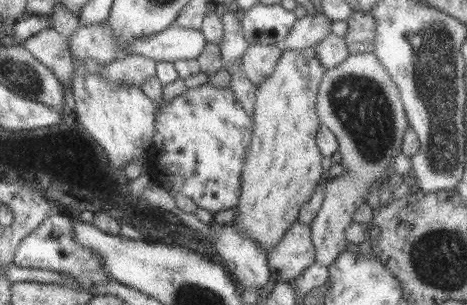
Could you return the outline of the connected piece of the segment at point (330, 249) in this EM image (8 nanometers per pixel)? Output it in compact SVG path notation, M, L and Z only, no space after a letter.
M375 53L350 54L345 62L335 68L327 69L317 92L317 115L321 125L333 132L337 138L338 153L341 154L340 164L345 167L344 175L334 176L324 185L325 198L321 210L317 212L310 222L312 241L316 248L315 262L328 267L347 248L346 230L354 222L355 211L367 203L371 196L371 188L377 180L385 176L385 170L393 165L394 158L402 152L402 142L409 122L400 98L399 88L394 84L385 70L381 60Z

